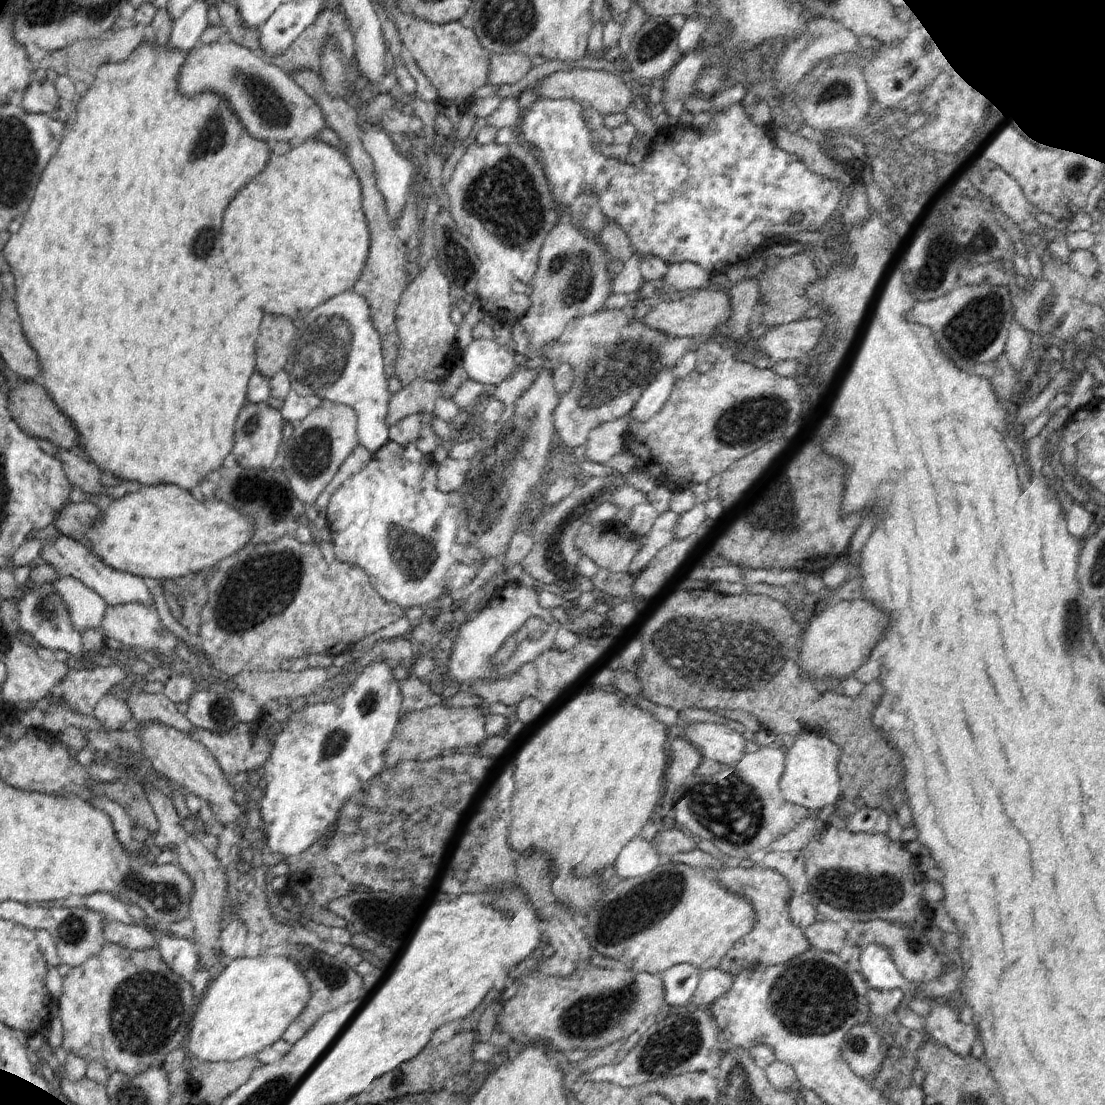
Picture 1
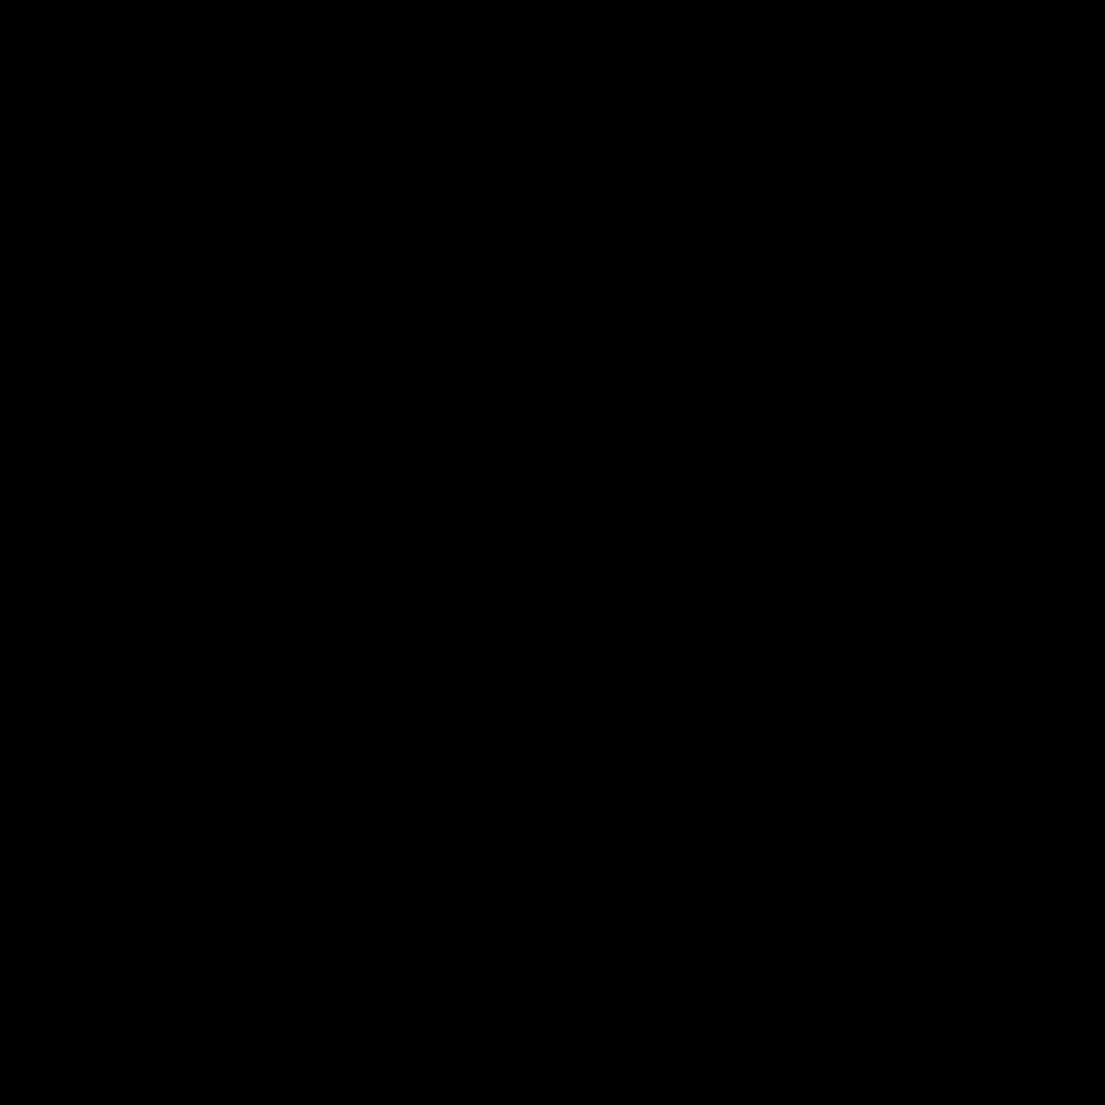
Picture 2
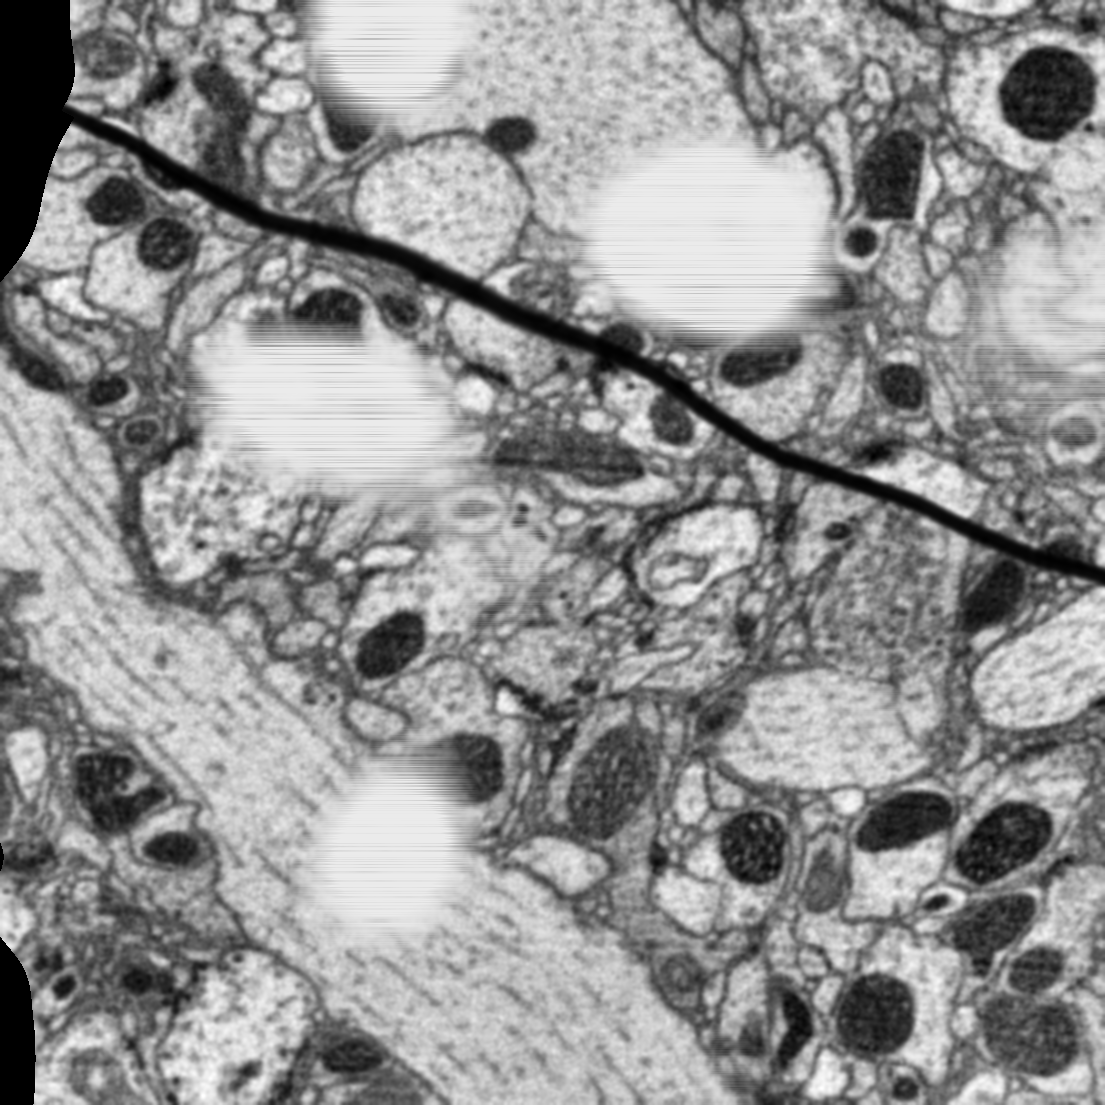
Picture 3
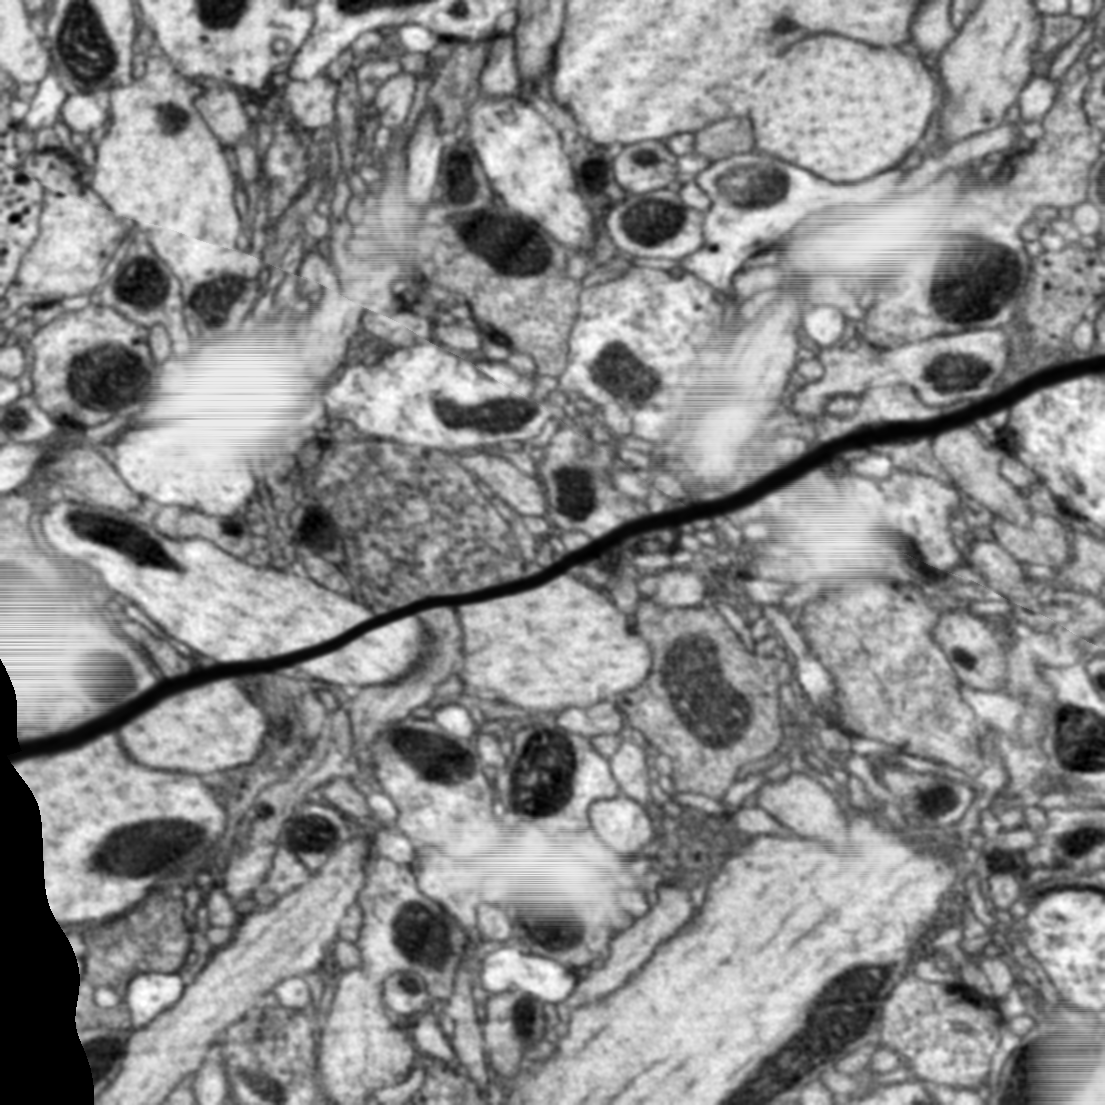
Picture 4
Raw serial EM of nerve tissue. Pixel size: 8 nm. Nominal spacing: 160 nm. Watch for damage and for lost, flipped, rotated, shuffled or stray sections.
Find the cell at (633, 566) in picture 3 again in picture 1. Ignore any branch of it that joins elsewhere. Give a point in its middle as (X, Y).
(504, 614)

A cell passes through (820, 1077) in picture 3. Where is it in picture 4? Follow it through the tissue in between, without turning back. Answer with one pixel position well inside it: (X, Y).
(505, 971)

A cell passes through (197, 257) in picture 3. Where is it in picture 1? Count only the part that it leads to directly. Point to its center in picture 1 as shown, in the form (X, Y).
(509, 68)

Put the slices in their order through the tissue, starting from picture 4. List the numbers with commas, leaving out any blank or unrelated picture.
4, 1, 3

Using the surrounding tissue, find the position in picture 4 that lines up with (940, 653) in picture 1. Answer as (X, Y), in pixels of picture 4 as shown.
(790, 874)

